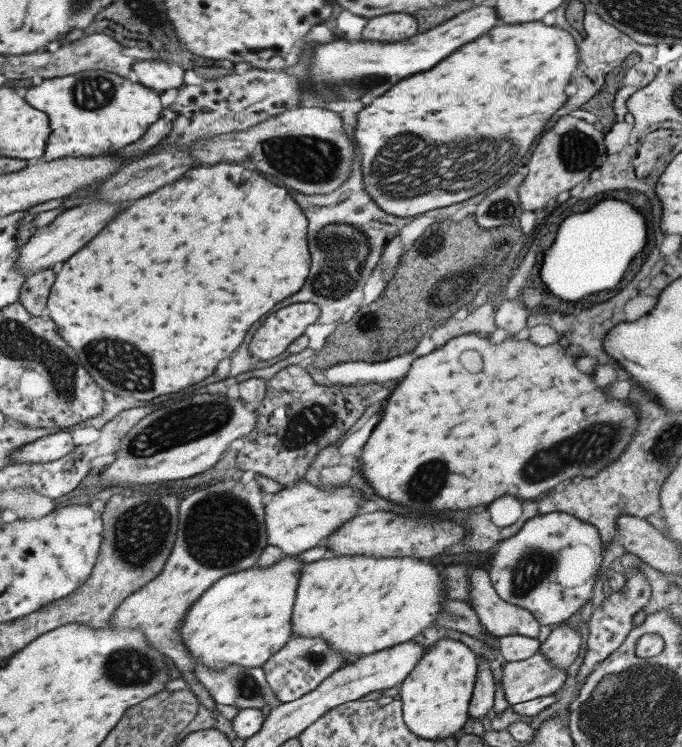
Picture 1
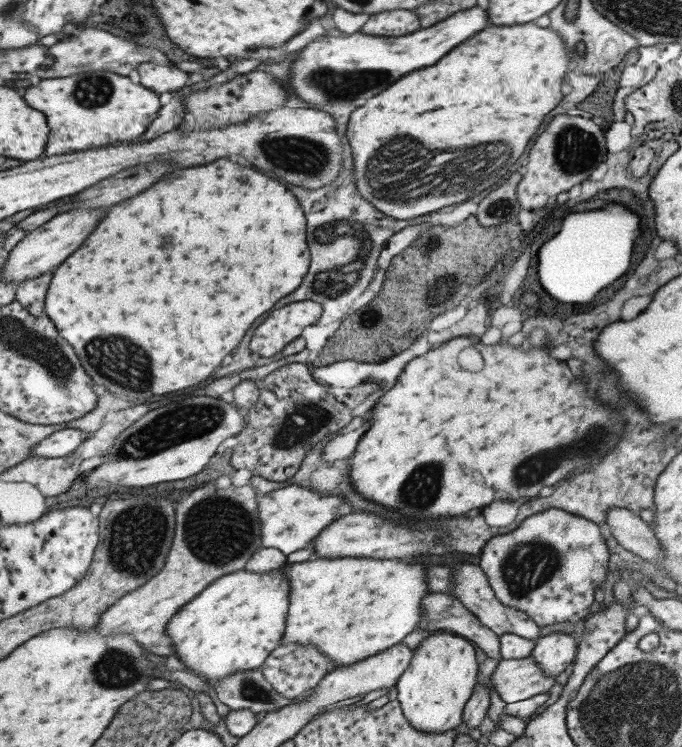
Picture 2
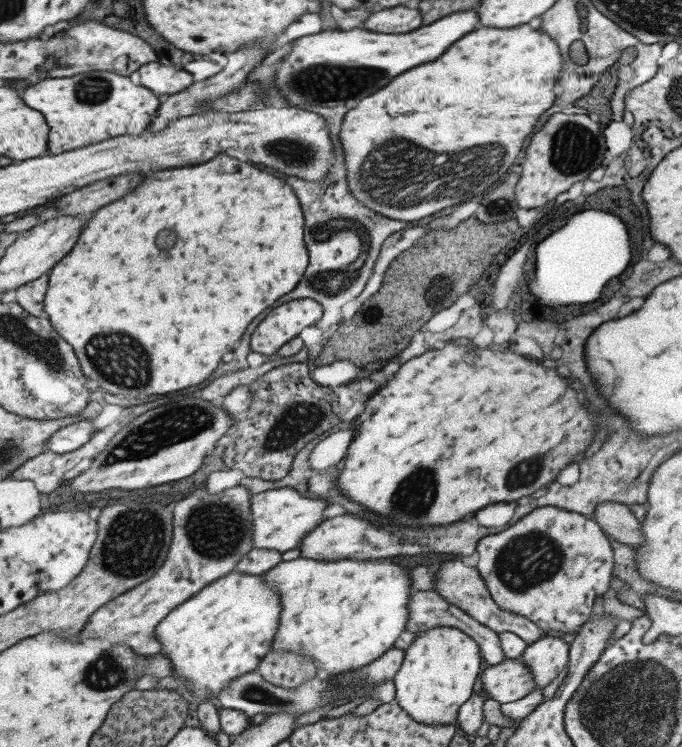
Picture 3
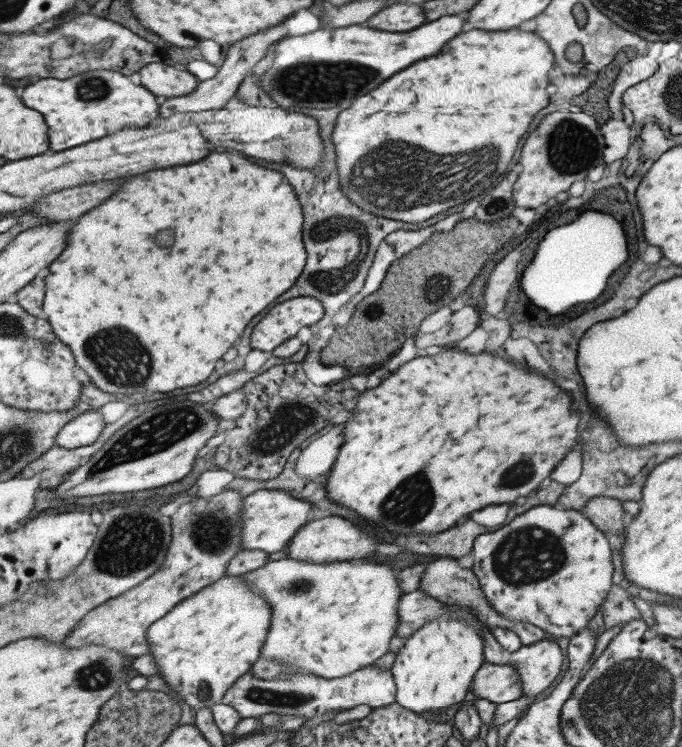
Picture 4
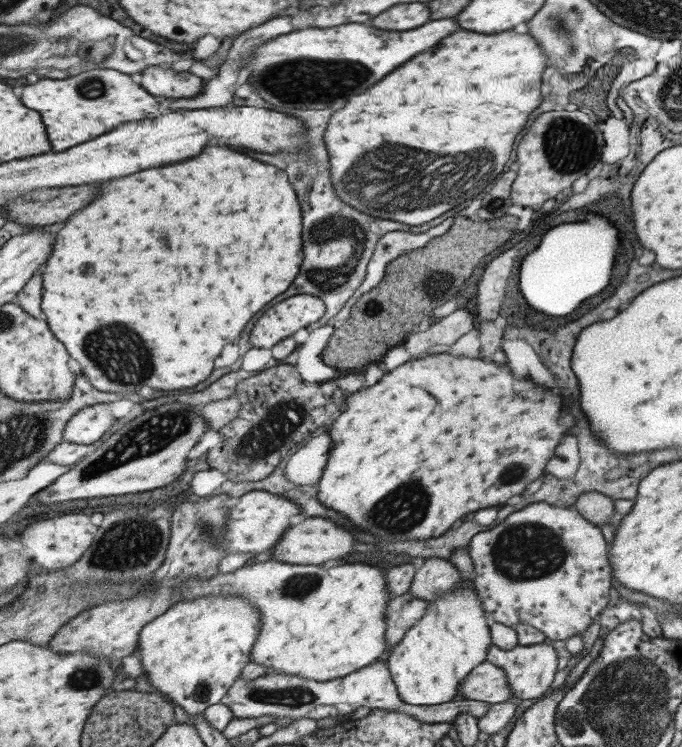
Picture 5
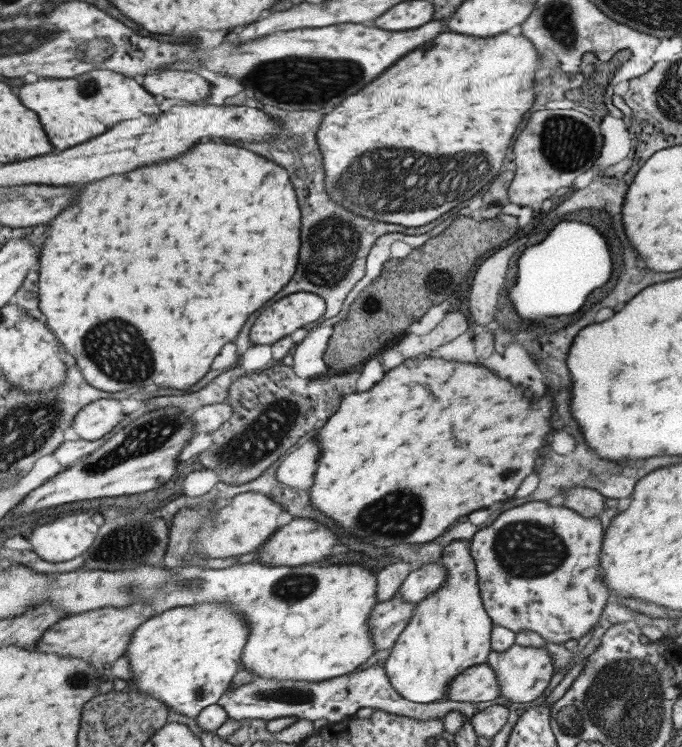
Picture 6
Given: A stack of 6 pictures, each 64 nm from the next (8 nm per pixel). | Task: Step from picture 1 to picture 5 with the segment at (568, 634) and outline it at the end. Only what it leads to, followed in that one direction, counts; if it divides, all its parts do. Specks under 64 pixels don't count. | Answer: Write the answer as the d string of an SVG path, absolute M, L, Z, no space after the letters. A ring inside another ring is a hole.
M405 593L393 597L387 602L385 608L385 641L393 645L402 640L407 633L407 628L417 624L427 610L427 601ZM490 643L486 651L486 662L501 668L507 676L507 686L511 687L515 700L529 700L544 693L553 682L557 672L557 652L547 644L515 646L512 650L503 651Z

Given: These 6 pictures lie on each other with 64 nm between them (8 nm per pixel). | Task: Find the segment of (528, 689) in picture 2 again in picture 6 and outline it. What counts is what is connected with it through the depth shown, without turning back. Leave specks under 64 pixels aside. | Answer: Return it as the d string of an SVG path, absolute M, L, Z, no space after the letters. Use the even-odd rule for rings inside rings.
M486 664L467 668L447 686L447 700L457 702L487 702L501 697L495 672Z

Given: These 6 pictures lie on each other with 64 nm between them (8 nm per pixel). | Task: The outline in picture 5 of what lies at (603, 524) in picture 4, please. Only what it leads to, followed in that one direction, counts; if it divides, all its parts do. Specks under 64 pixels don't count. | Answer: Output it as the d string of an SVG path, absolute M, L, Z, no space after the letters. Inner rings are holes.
M597 492L579 494L577 500L573 502L572 508L585 520L591 521L599 527L613 522L613 514L615 514L613 499Z

